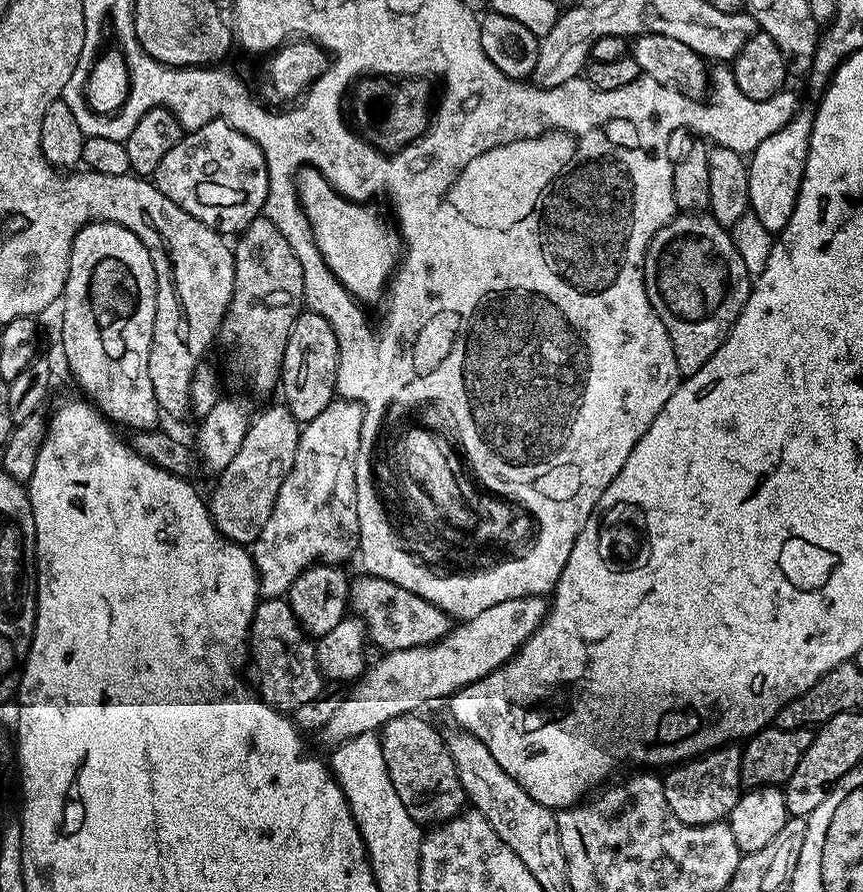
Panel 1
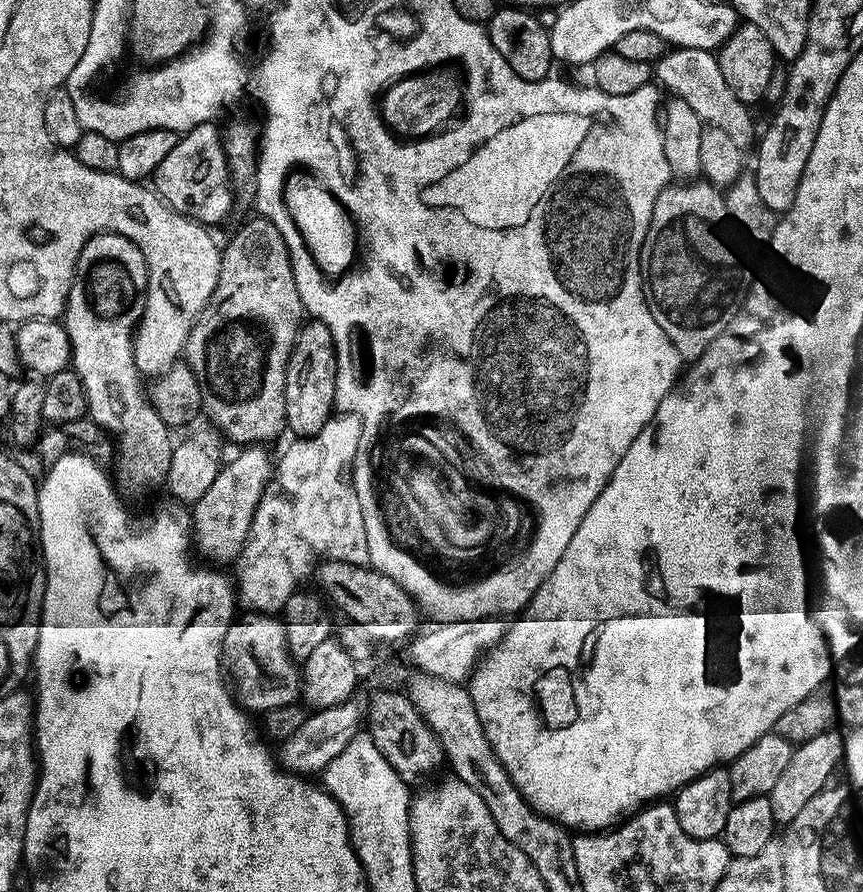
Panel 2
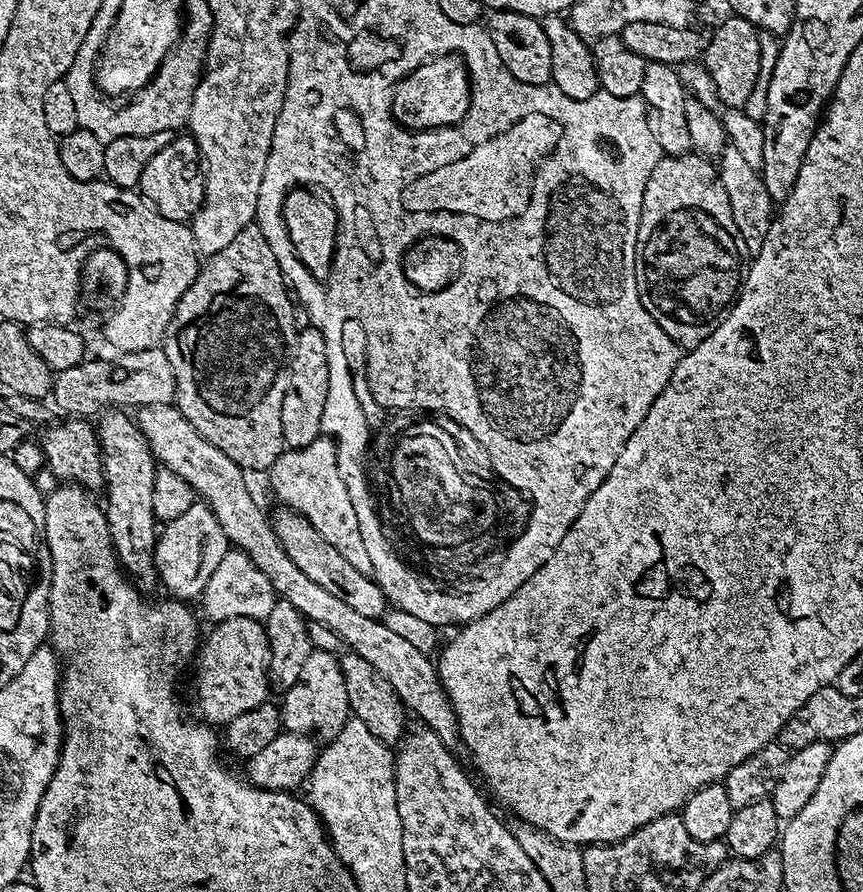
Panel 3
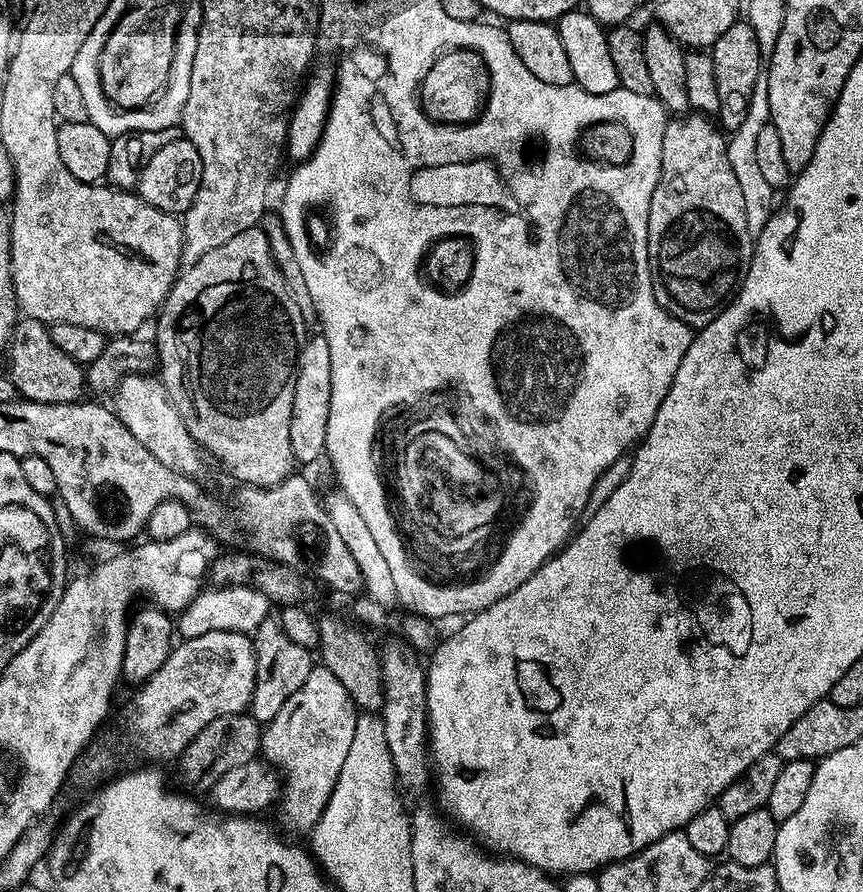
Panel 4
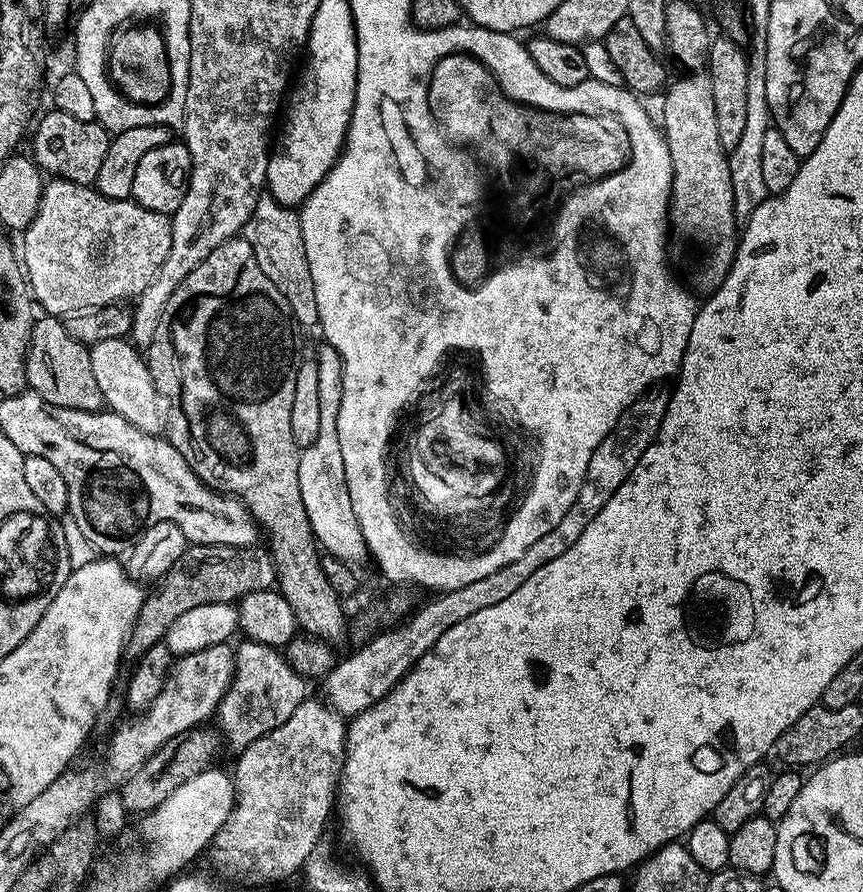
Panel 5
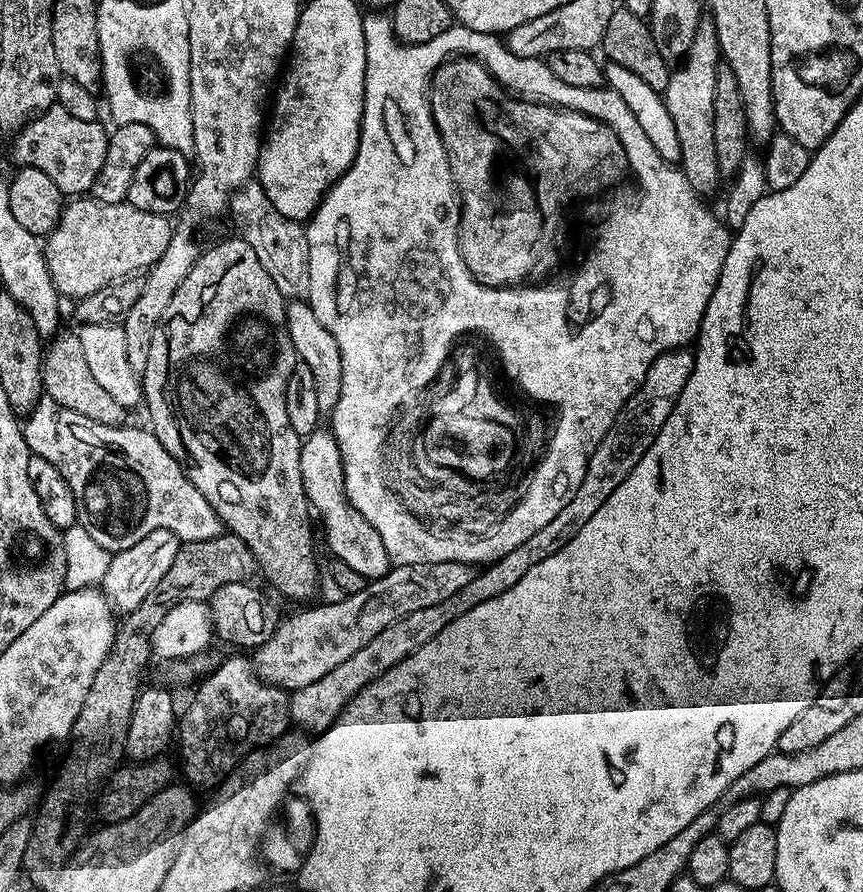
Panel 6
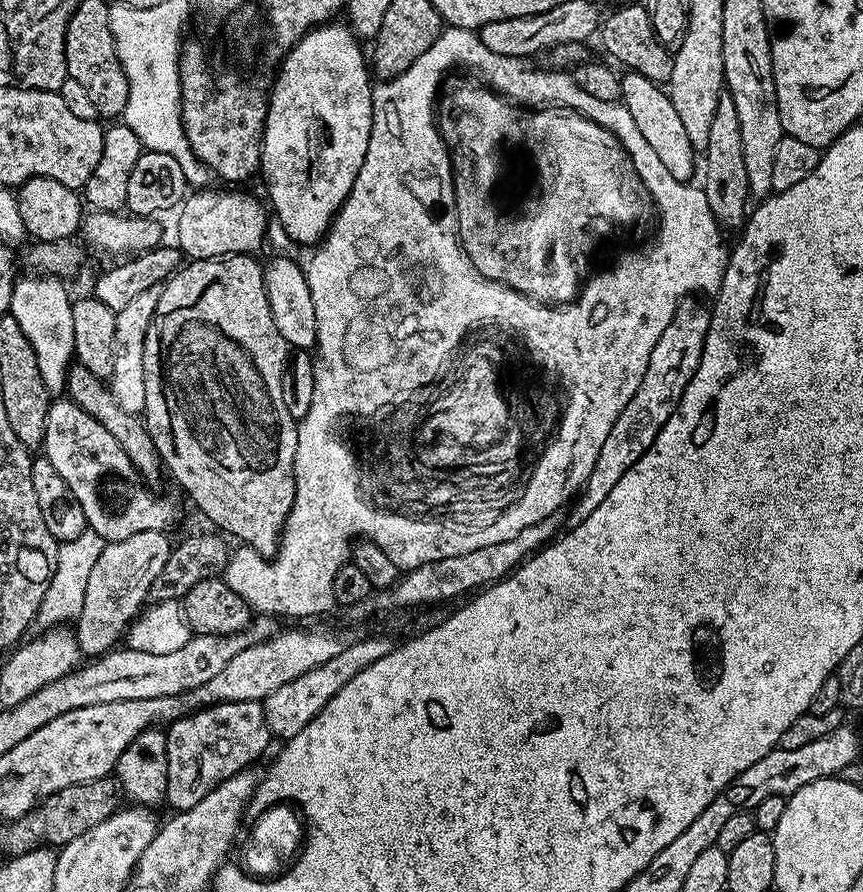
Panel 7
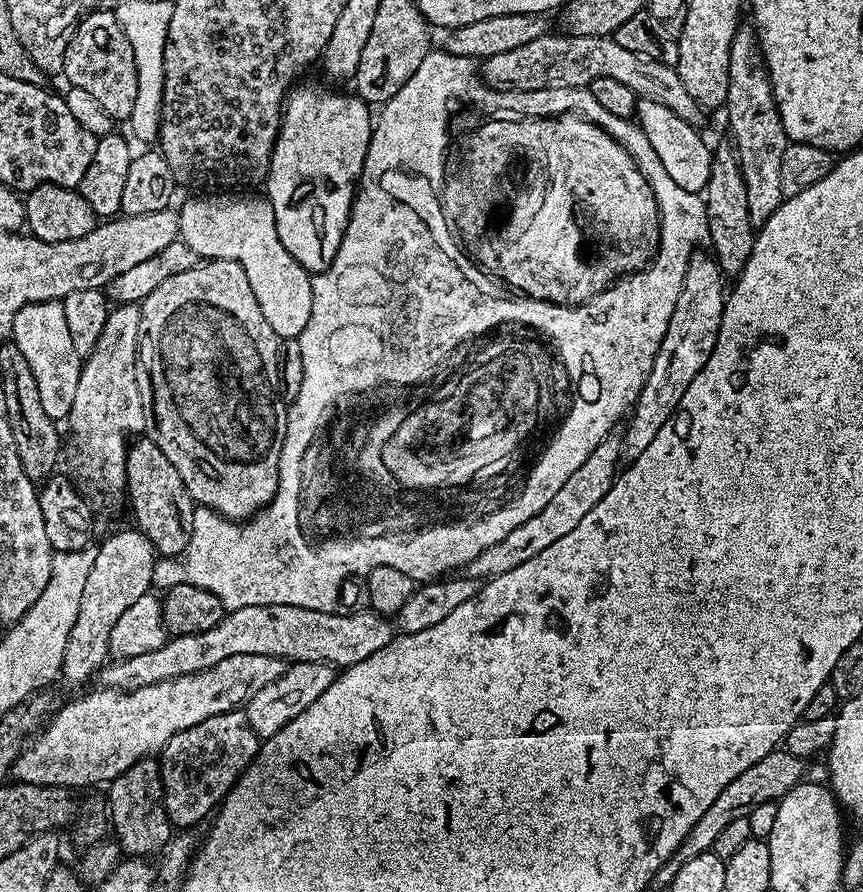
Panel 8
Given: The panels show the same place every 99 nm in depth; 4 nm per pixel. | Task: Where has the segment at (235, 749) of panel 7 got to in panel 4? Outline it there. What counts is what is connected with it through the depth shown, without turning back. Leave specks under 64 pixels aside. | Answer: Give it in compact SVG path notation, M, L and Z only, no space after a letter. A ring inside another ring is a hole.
M276 618L263 620L251 633L251 638L256 651L256 681L250 715L258 721L267 722L278 714L278 710L282 710L282 706L286 706L286 698L290 698L290 694L306 682L306 674L310 674L314 666L314 656L309 649L298 646L298 642L290 642Z

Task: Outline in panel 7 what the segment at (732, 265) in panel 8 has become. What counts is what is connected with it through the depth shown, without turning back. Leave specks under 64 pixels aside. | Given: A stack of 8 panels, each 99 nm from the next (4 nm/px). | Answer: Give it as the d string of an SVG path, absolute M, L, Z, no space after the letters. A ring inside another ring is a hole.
M727 90L721 92L718 107L714 110L714 122L710 125L710 142L702 150L702 187L710 210L721 229L743 229L750 215L750 193L746 178L746 162L742 155L742 129L738 123L738 106Z

